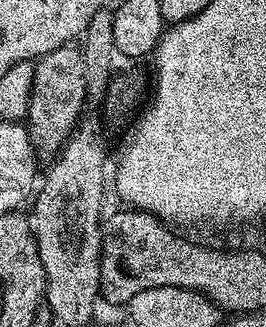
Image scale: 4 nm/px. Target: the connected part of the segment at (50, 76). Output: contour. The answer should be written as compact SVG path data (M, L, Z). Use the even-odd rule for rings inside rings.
M76 43L65 44L59 50L42 56L33 64L33 92L29 95L27 127L29 138L38 153L52 157L60 153L76 133L86 111L85 54Z

